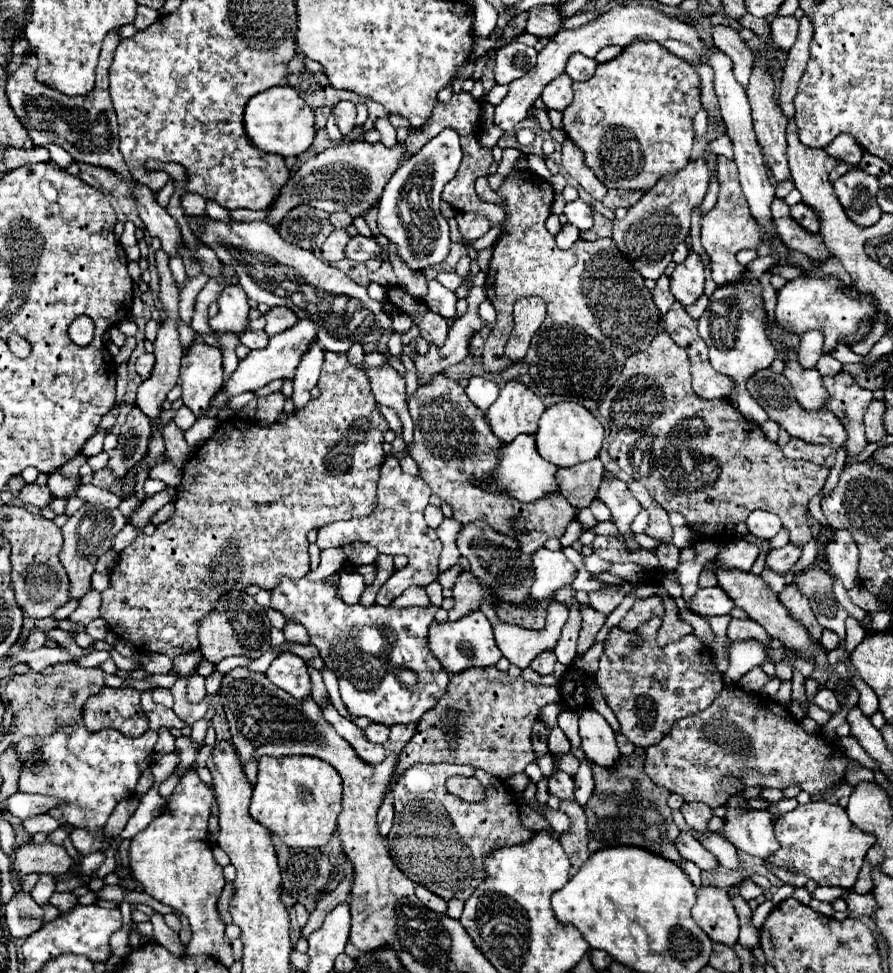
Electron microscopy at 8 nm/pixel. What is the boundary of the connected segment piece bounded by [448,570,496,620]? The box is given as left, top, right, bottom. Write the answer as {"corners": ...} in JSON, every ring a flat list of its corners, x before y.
{"corners":[[466,570,460,572,460,576,456,578,456,584,454,584,452,592,454,592,452,596,454,596,456,604,454,604,454,608,448,612,448,618,450,618,450,620,458,620,458,618,462,618,462,616,468,614,468,612,478,610,478,604,480,604,482,600,496,602,496,598,494,598,488,590,480,588,476,576,472,576,472,572,466,572]]}

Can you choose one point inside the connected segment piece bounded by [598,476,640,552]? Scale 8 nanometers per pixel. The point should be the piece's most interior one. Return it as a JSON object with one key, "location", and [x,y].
{"location":[613,492]}

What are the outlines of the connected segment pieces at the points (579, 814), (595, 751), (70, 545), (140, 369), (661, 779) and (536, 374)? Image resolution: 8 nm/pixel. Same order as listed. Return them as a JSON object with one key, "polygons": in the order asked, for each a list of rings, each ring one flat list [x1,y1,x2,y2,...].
{"polygons":[[[562,800,560,810,566,812,570,818,570,830,560,834,560,844,566,850,566,854,570,856,570,862,572,862,570,876,574,876,578,872,578,868,582,866,582,860,586,856,590,856,590,850,586,848,586,844,588,844,586,816,584,816,582,806,574,800]],[[590,706,580,708,578,718,580,718,582,750,592,762,610,768,620,754,614,740,614,730,606,722,606,718]],[[84,504,62,526,64,548,60,552,60,562,64,564,68,578,70,578,70,586,72,586,70,598,80,598,90,590,90,576,94,572,94,564,104,552,108,552,112,548,112,540,124,528,124,522,128,522,128,520,120,514,120,510,108,510,104,506]],[[142,354,142,356,136,358,136,372,138,372,142,378,148,378,148,376,150,376,152,366,154,366,154,356,152,356,152,354]],[[724,686,720,696,704,710,682,718,670,730,670,734,656,746,646,750,644,770,658,786,680,794,686,802,704,802,712,810,722,806,730,796,728,790,718,786,724,774,742,776,746,786,764,786,764,788,788,788,790,784,798,784,808,794,824,792,830,786,838,786,842,782,848,766,848,758,836,744,826,744,826,740,816,734,808,736,800,724,796,724,794,716,786,706,778,702,770,702,770,698,742,692,740,686]],[[514,170,508,174,508,178,502,182,498,190,492,190,486,178,476,180,476,194,484,202,500,204,506,212,504,224,500,228,500,236,494,244,488,278,486,278,486,294,488,300,496,308,496,324,486,338,482,362,488,372,500,372,506,366,510,366,510,360,504,356,506,340,512,332,512,304,524,296,540,296,546,302,546,320,538,328,538,332,532,338,532,344,528,348,528,354,524,362,530,366,530,374,538,384,538,392,542,396,546,394,562,394,562,396,582,396,592,400,602,400,608,388,616,382,620,376,624,362,634,352,640,352,648,348,648,344,658,334,658,318,660,310,656,308,650,290,644,286,644,280,640,272,628,264,624,256,620,256,620,250,612,242,612,238,598,238,594,242,588,240,576,240,568,250,560,250,556,246,554,236,546,230,544,222,550,214,554,190,552,186,538,176,532,170]]]}

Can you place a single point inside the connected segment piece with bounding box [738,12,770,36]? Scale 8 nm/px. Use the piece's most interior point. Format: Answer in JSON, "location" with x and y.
{"location":[759,25]}

